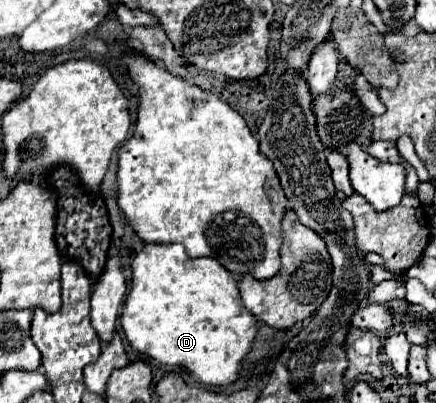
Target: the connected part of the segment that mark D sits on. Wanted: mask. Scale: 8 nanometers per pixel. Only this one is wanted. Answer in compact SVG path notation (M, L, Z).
M142 244L142 250L134 252L132 254L132 282L130 282L130 292L124 300L124 310L122 310L122 330L126 334L126 340L130 342L130 346L148 356L148 358L154 358L156 362L162 362L162 364L170 364L170 366L184 366L192 376L194 380L202 382L202 384L212 384L212 386L226 386L230 382L234 382L238 378L238 372L240 372L240 362L244 358L244 354L250 350L250 344L256 336L256 318L244 308L242 300L240 300L240 292L238 292L238 284L236 284L236 278L232 272L228 272L218 260L212 260L212 258L190 258L184 250L182 244Z

